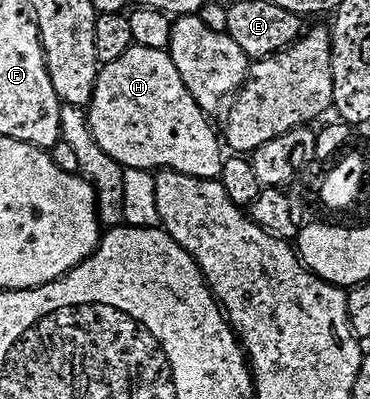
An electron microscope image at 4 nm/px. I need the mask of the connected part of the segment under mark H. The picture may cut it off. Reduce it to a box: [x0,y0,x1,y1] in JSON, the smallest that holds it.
[85,45,224,178]

